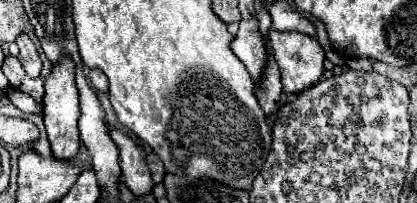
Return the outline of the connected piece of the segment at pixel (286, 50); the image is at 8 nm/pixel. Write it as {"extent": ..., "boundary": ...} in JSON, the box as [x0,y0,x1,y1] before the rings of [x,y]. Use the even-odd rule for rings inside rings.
{"extent":[268,30,324,92],"boundary":[[[272,30],[268,40],[282,72],[284,92],[302,92],[318,82],[324,72],[324,50],[316,38]]]}

